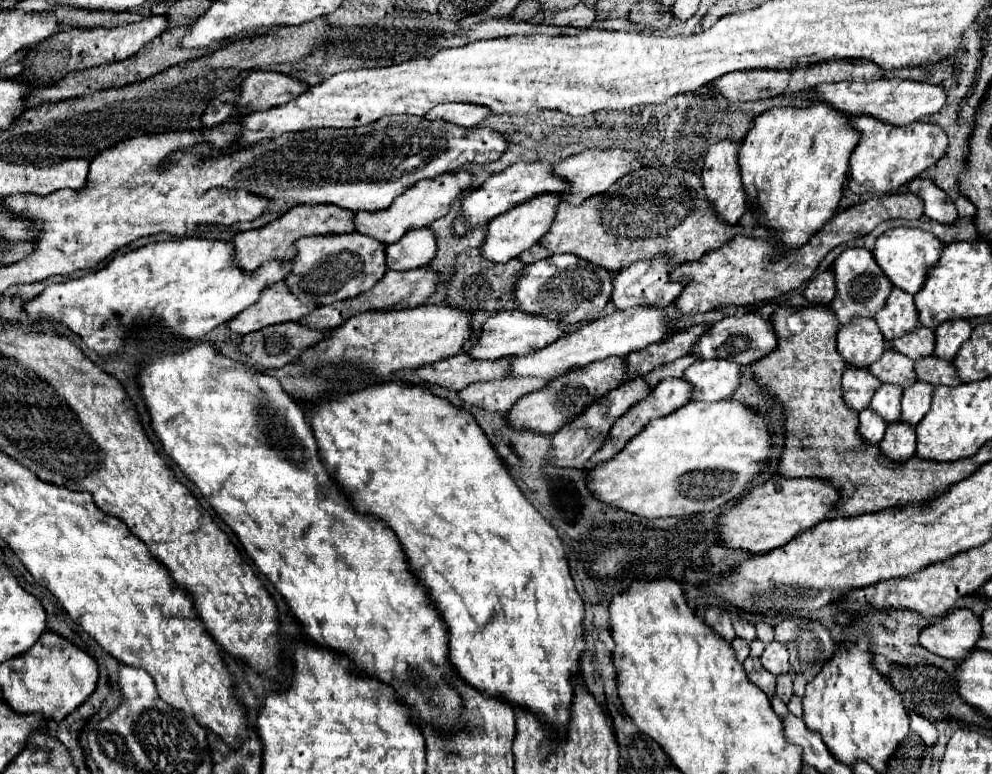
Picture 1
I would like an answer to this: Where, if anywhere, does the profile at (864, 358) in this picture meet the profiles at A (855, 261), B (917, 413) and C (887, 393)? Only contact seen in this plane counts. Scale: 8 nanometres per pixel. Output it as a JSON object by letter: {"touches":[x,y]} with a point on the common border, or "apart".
{"A":{"touches":[856,316]},"B":"apart","C":"apart"}

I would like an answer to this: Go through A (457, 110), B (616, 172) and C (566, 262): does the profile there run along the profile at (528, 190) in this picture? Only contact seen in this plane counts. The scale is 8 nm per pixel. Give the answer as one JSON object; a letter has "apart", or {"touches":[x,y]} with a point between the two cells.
{"A":"apart","B":{"touches":[561,179]},"C":"apart"}

